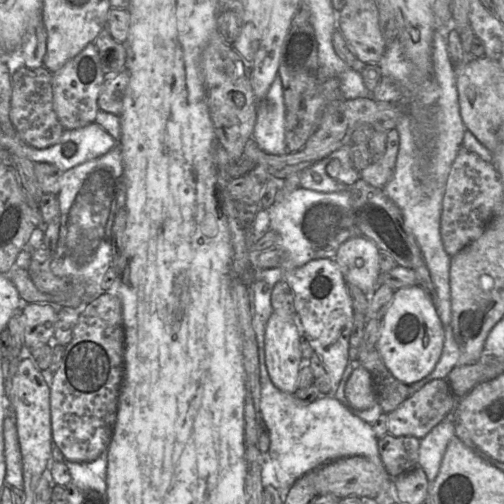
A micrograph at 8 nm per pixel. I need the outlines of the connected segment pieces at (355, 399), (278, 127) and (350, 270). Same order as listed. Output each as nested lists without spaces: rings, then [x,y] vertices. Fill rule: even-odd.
[[[361,365],[352,371],[346,384],[345,396],[356,410],[370,409],[378,402],[372,376]]]
[[[281,78],[273,80],[266,98],[257,102],[257,118],[252,134],[258,147],[272,155],[283,155],[285,144],[285,103]]]
[[[352,237],[339,246],[334,259],[346,284],[361,289],[370,303],[381,272],[377,246],[364,237]]]

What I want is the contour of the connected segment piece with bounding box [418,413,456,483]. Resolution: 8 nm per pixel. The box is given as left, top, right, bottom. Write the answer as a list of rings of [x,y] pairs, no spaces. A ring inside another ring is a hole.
[[[449,413],[420,440],[418,466],[423,469],[430,483],[439,472],[447,445],[454,437],[455,431],[453,414]]]

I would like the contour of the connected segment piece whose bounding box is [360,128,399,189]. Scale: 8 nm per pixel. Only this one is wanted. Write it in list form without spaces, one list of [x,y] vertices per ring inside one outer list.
[[[393,128],[386,133],[383,156],[377,161],[372,161],[360,172],[361,179],[377,189],[383,189],[393,176],[398,150],[399,134],[396,128]]]

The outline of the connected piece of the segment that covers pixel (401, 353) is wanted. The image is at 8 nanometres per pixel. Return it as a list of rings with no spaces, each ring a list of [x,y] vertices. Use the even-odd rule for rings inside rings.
[[[418,285],[396,290],[377,342],[377,350],[392,375],[406,385],[419,382],[434,370],[443,345],[444,328],[431,298]]]

